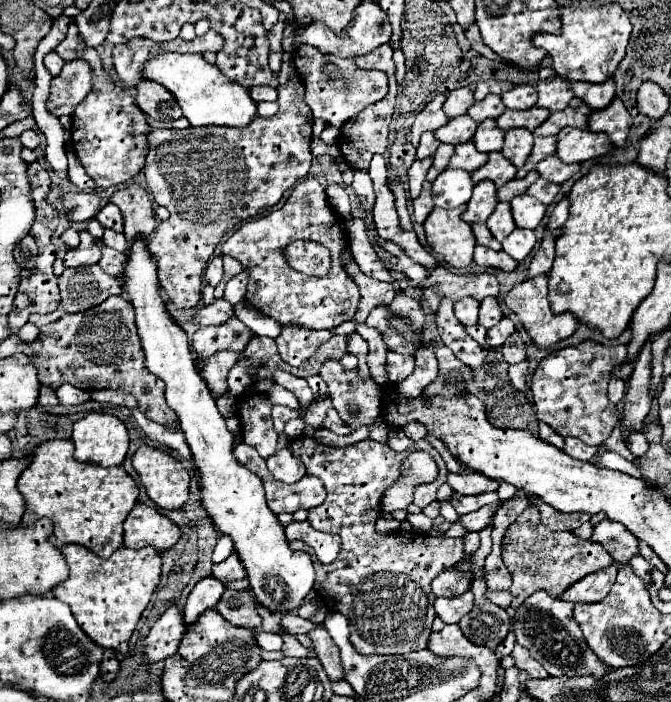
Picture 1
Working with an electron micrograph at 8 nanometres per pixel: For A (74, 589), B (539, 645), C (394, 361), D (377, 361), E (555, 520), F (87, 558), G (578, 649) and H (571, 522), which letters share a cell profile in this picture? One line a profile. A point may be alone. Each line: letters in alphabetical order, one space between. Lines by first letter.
A F
B G
C
D
E H

